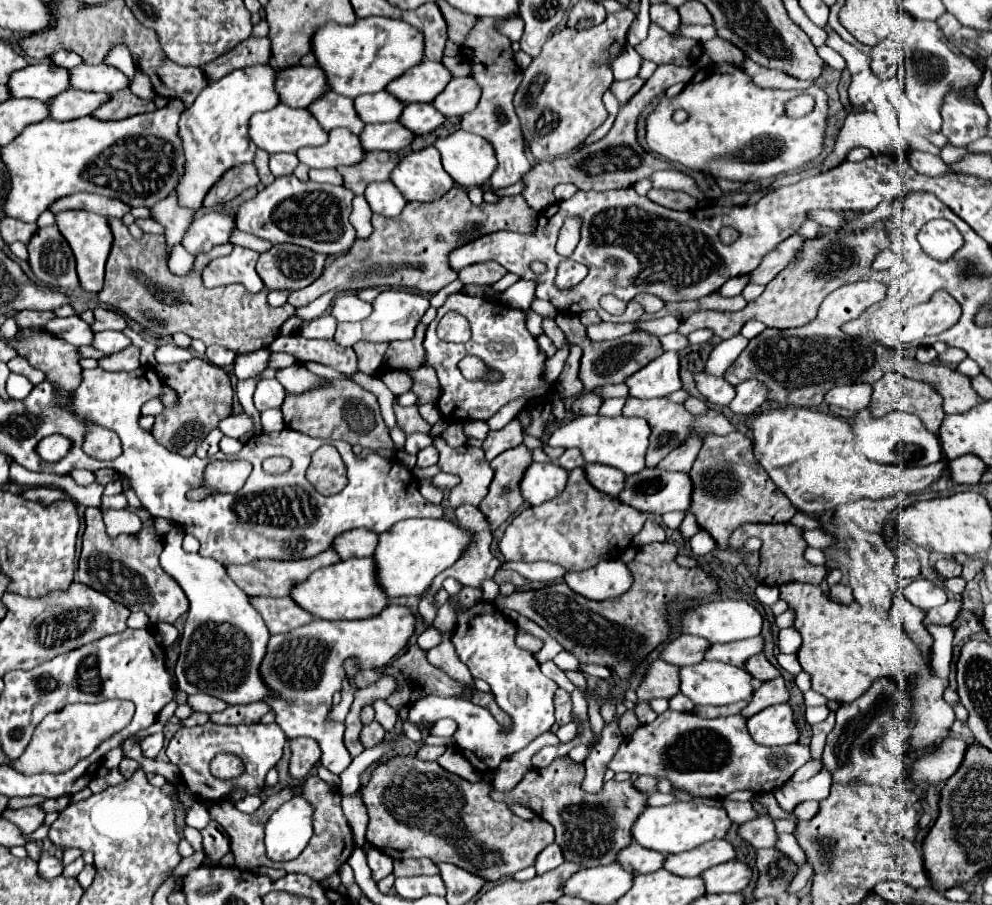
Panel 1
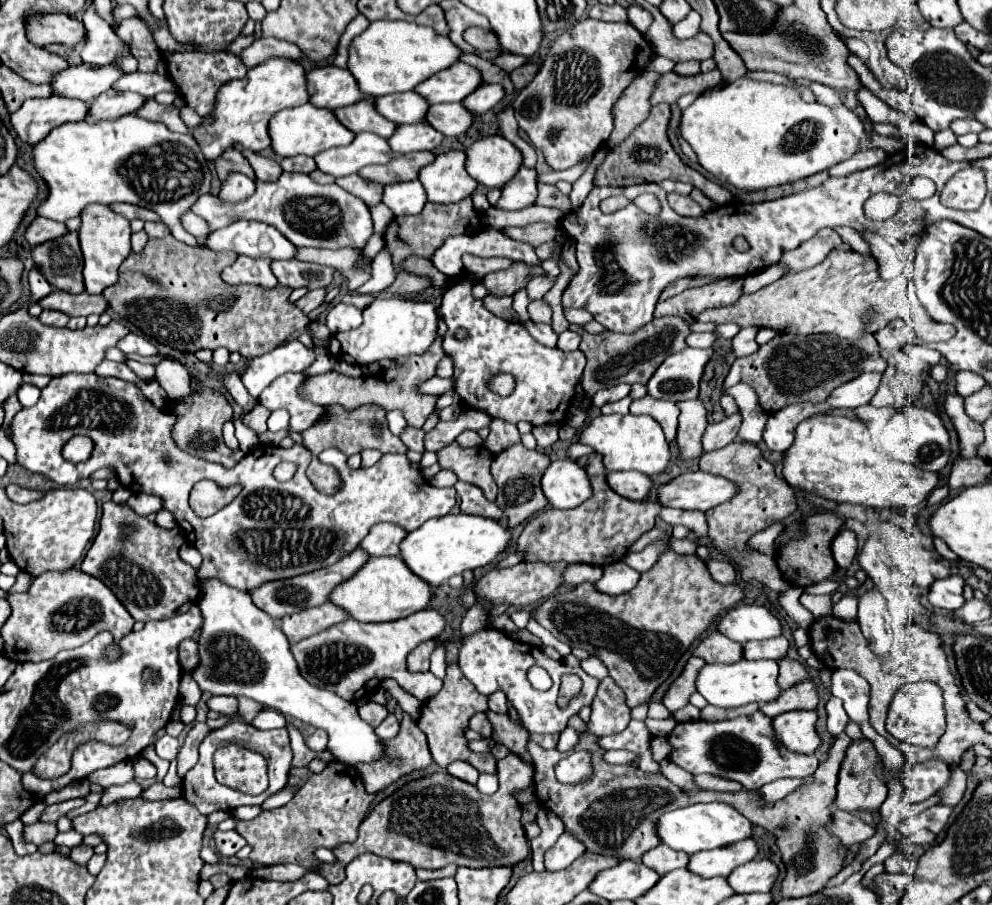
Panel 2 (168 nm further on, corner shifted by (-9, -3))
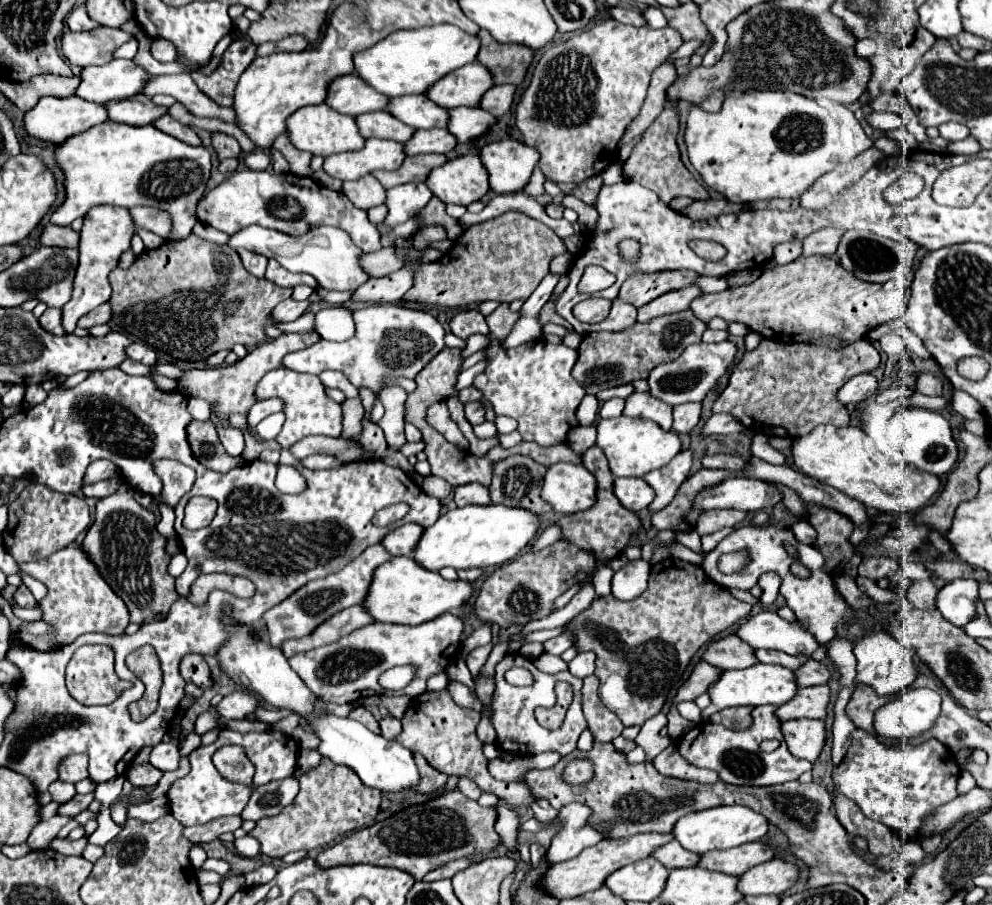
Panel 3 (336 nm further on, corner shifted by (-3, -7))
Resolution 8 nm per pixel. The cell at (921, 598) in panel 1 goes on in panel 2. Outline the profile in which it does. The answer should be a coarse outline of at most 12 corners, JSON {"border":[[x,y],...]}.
{"border":[[952,574],[934,580],[928,602],[934,608],[958,610],[964,604],[964,578]]}

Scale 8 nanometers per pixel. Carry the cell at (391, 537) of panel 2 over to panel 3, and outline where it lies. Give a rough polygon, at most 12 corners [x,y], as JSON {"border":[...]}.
{"border":[[404,524],[382,546],[392,556],[414,556],[420,524]]}

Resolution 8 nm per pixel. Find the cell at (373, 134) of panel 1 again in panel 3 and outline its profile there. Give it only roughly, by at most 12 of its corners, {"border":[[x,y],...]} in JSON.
{"border":[[448,130],[416,132],[404,152],[448,154],[456,138]]}

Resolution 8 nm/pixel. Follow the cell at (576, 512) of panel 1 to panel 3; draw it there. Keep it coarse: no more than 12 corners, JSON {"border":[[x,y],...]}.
{"border":[[598,446],[582,454],[598,480],[598,502],[562,516],[562,538],[618,556],[640,528],[614,496],[614,476]]}

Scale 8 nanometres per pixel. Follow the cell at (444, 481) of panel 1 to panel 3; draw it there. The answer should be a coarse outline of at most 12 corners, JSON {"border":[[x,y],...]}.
{"border":[[470,482],[454,488],[456,506],[490,504],[488,488]]}

